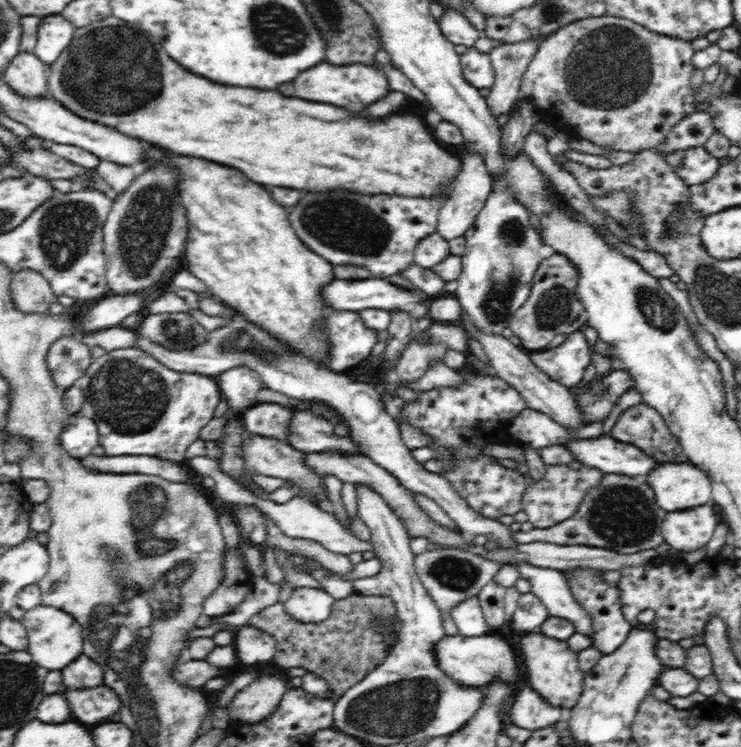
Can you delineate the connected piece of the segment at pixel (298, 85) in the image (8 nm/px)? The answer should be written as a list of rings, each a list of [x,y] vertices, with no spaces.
[[[377,62],[374,64],[350,64],[350,66],[332,66],[332,64],[316,64],[302,72],[294,80],[296,96],[302,100],[316,100],[316,102],[328,102],[334,106],[342,106],[348,112],[362,114],[366,106],[380,100],[388,92],[388,79],[384,74],[383,66]]]

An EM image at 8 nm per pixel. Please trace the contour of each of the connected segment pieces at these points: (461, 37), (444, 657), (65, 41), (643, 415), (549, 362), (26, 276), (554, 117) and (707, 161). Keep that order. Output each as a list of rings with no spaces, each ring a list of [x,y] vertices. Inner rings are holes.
[[[450,7],[444,9],[438,26],[443,36],[454,45],[472,48],[475,42],[483,36],[464,14],[458,14]]]
[[[494,634],[488,636],[445,636],[434,646],[438,667],[452,680],[463,687],[482,687],[490,682],[505,682],[516,686],[520,682],[522,672],[518,669],[512,648],[500,637]]]
[[[61,14],[41,17],[37,32],[37,44],[33,53],[44,63],[54,64],[54,60],[70,47],[74,39],[75,26]]]
[[[644,402],[636,406],[629,403],[608,435],[620,442],[633,444],[660,464],[689,462],[689,456],[686,456],[679,440],[670,432],[670,429],[666,428],[662,415]]]
[[[573,332],[558,348],[544,352],[528,352],[532,362],[551,380],[565,388],[576,387],[584,376],[584,370],[592,362],[592,349],[582,332]]]
[[[30,269],[13,274],[10,293],[16,309],[26,314],[51,316],[50,305],[57,302],[50,283]]]
[[[608,14],[590,16],[544,38],[522,76],[520,92],[534,102],[540,119],[559,132],[637,155],[662,144],[672,127],[695,110],[691,85],[694,52],[691,43],[656,34],[631,20]]]
[[[703,146],[688,148],[688,150],[662,152],[662,155],[666,157],[668,164],[687,185],[708,182],[721,166],[721,162]]]

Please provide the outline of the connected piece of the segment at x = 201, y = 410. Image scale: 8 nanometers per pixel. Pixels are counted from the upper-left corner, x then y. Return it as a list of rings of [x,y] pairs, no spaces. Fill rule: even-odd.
[[[136,347],[118,348],[118,350],[107,351],[107,353],[96,358],[92,364],[86,368],[84,376],[76,382],[75,386],[78,387],[84,395],[82,410],[86,410],[86,402],[94,408],[93,421],[97,424],[98,430],[100,430],[99,445],[103,446],[105,454],[108,456],[156,456],[174,462],[182,462],[185,460],[184,454],[186,454],[186,450],[188,450],[190,444],[194,444],[194,442],[200,438],[200,430],[214,418],[216,406],[220,404],[222,396],[215,377],[208,377],[198,374],[198,372],[176,372],[175,370],[170,370],[160,361],[152,358],[152,356]]]

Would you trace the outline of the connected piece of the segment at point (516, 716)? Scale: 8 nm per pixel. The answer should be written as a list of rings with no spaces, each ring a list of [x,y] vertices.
[[[529,686],[515,694],[508,721],[519,728],[536,731],[561,722],[561,718],[561,708],[546,702]]]

